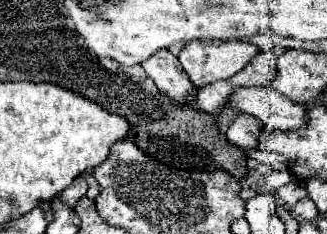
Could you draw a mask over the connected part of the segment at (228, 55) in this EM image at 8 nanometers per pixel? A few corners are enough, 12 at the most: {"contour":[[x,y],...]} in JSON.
{"contour":[[192,40],[178,60],[196,88],[232,78],[258,48]]}

